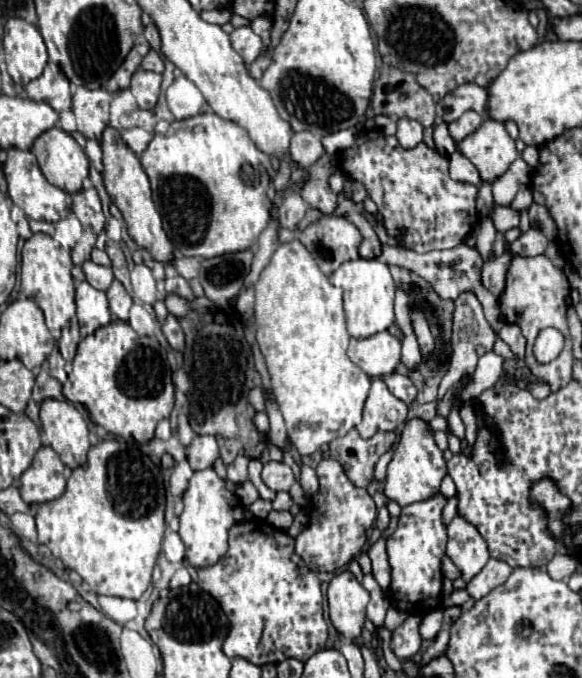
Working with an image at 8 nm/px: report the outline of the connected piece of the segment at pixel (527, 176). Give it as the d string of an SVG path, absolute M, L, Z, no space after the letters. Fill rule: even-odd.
M519 157L511 163L511 167L493 183L493 203L509 205L523 183L531 181L531 167Z

